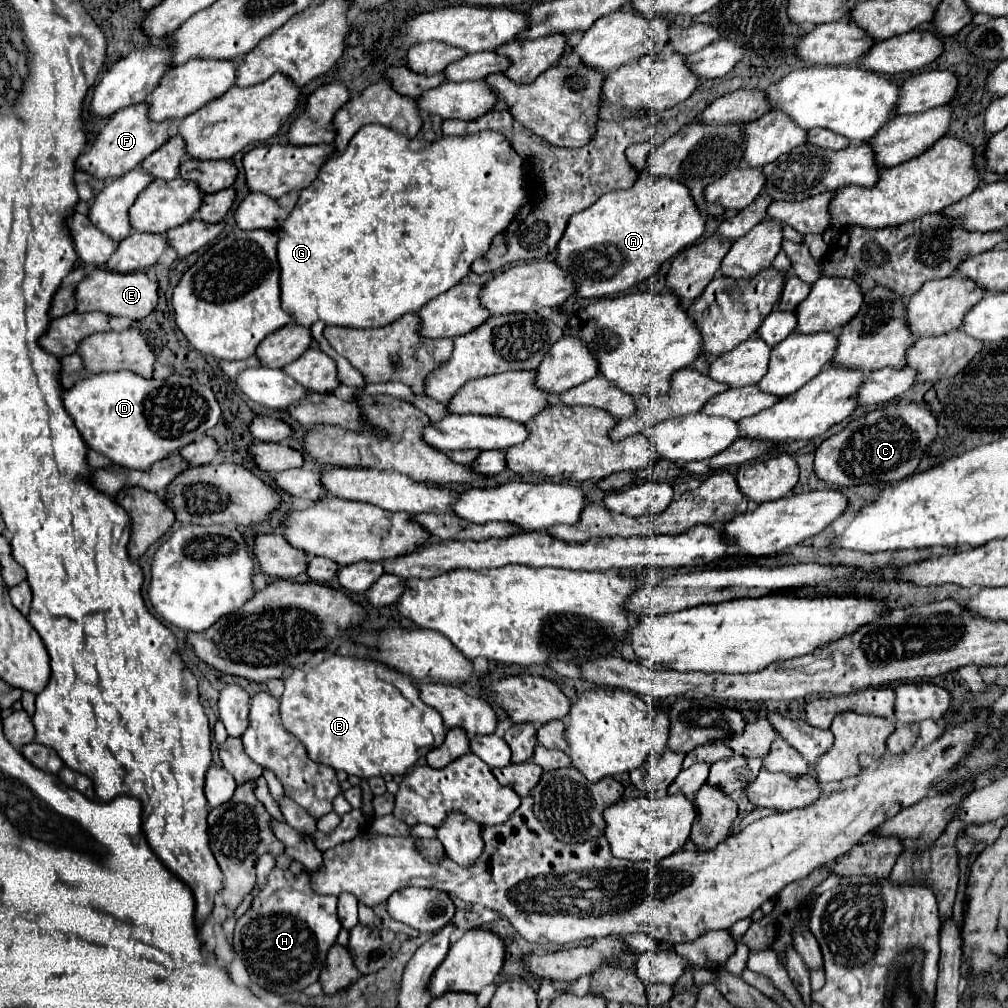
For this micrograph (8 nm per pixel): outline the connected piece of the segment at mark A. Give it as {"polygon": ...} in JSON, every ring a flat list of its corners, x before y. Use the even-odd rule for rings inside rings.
{"polygon":[[641,172,629,190,603,194,593,206,571,216,559,242,557,262,573,272,577,296,619,294,655,274,671,256,695,244,705,230,705,220,707,216,699,212,683,182,649,178,649,174]]}

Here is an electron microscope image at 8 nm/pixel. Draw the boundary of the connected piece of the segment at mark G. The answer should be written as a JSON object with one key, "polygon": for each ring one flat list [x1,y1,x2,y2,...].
{"polygon":[[381,124,363,126,349,142,347,150,335,158,329,158,315,182,299,194,297,206,281,226,279,236,279,264,281,264,281,304,283,310,289,312,297,324,311,326,317,320,323,320,333,326,351,326,351,328,381,328,407,312,417,312,431,298,443,294,445,290,457,286,467,274,471,264,485,256,491,248,491,242,497,234,505,232,515,214,523,204,527,204,527,160,521,158,507,142,503,134,495,130,485,130,481,134,467,136,441,136,441,140,427,142,423,138,409,138,397,134]]}

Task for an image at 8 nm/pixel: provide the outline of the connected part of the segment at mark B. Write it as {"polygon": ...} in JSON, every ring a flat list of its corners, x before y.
{"polygon":[[333,654,317,666,297,668,285,678,281,718,283,726,305,744,311,760,327,764,333,770,345,770,347,774,355,774,359,778,385,774,403,776,421,756,441,746,447,732,441,714,419,698,419,690,407,674,401,674,377,660,341,654]]}

